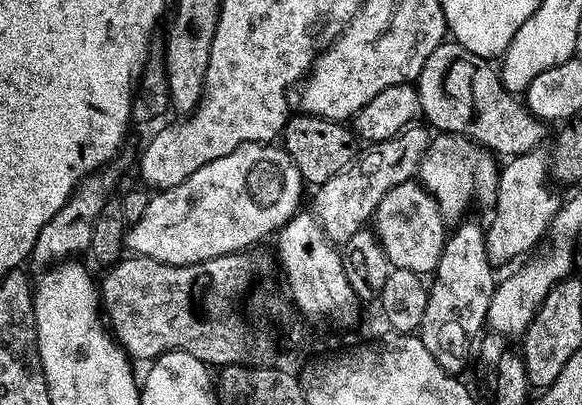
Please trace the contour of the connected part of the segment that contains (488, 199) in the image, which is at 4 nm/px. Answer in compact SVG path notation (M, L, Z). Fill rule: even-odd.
M435 133L419 162L416 175L420 185L434 198L439 212L446 220L458 220L475 198L478 202L493 203L497 194L499 163L495 155L477 142L471 142L462 134Z

